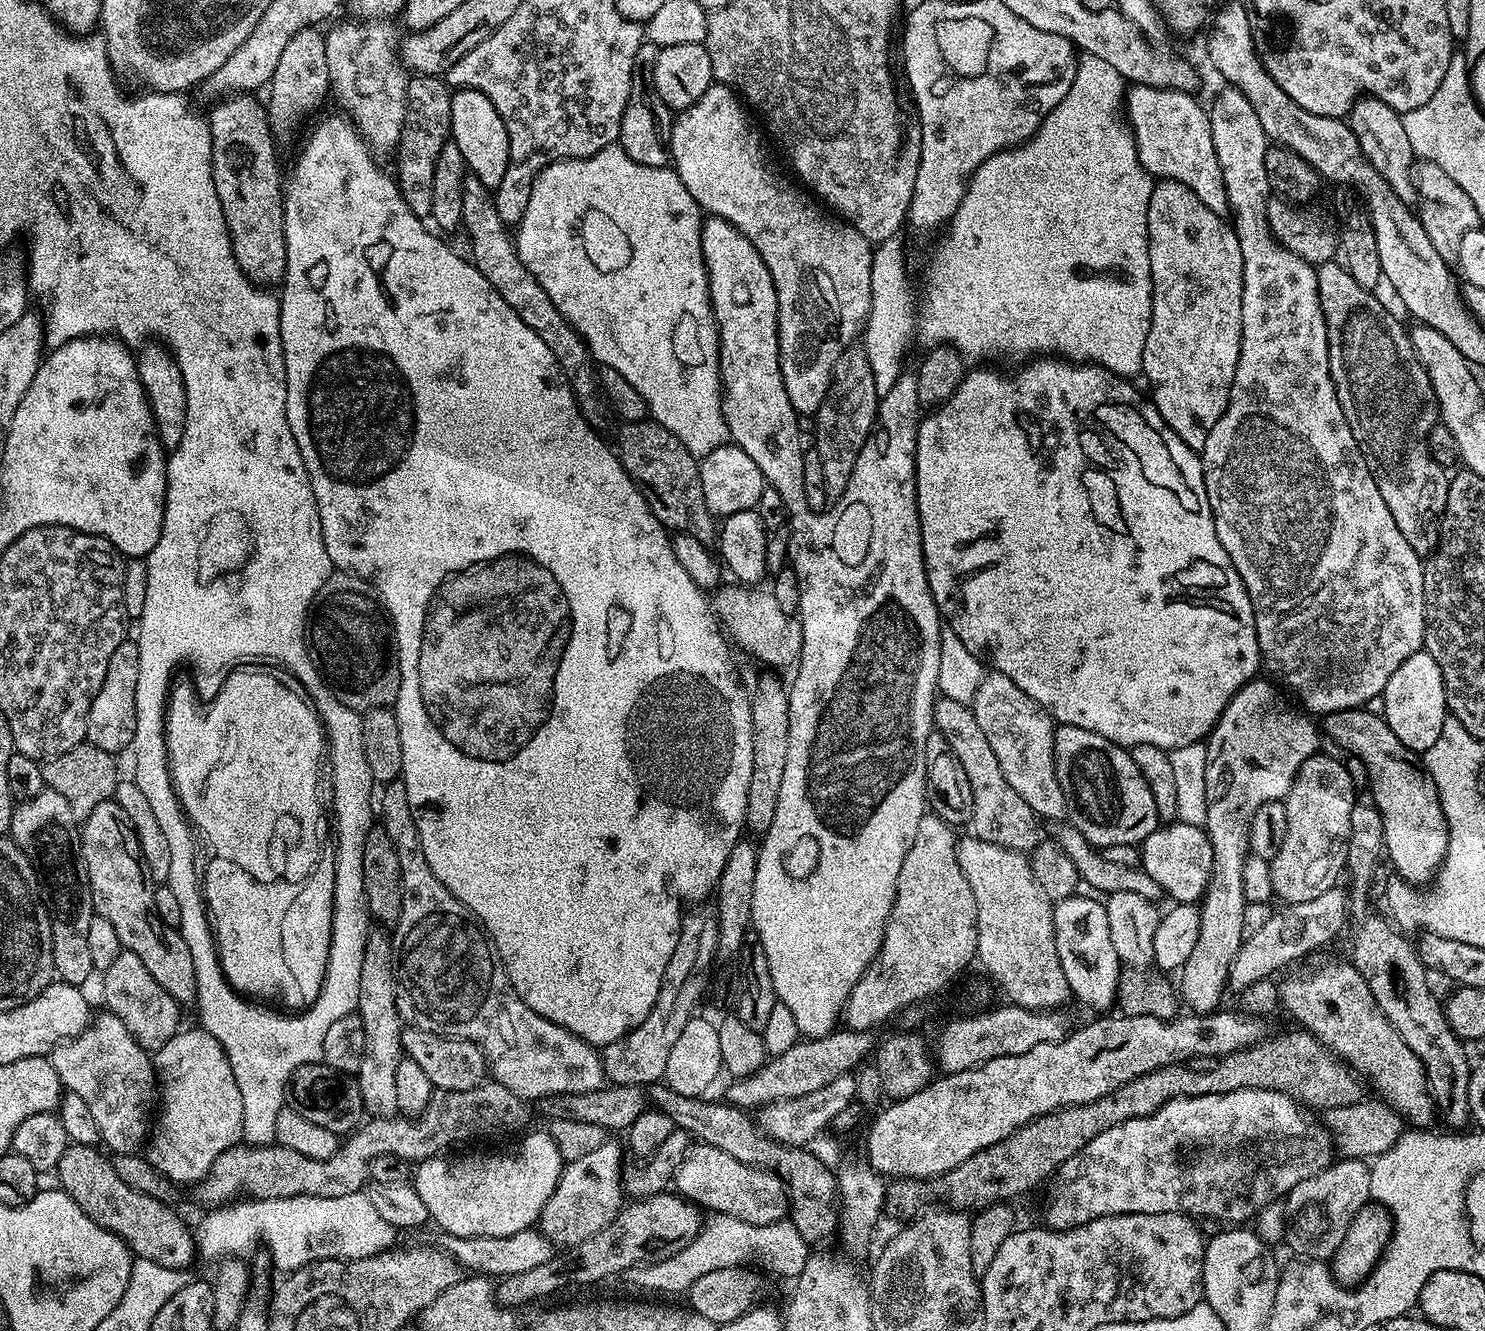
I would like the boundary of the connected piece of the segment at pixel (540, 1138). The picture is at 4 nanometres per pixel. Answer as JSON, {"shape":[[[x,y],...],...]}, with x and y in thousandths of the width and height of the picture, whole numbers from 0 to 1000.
{"shape":[[[369,849],[365,850],[356,850],[355,852],[351,853],[350,856],[345,863],[342,863],[340,866],[318,866],[316,869],[304,869],[305,867],[297,867],[296,869],[290,869],[289,872],[284,872],[279,878],[279,889],[281,894],[281,898],[284,899],[284,903],[287,903],[287,909],[290,914],[290,919],[294,920],[297,923],[297,926],[302,929],[332,929],[333,930],[338,930],[341,927],[349,927],[349,924],[354,924],[359,922],[364,916],[364,910],[368,906],[368,903],[370,900],[370,897],[373,897],[373,894],[376,891],[377,884],[380,881],[380,875],[381,872],[377,869],[376,861],[374,860],[373,855]]]}

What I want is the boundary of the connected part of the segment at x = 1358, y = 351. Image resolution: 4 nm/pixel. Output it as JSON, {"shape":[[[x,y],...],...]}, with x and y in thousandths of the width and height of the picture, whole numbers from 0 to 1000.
{"shape":[[[899,195],[888,199],[886,209],[889,230],[894,246],[896,284],[900,291],[904,311],[906,311],[906,317],[909,317],[912,332],[914,332],[917,344],[920,344],[925,362],[928,362],[928,371],[931,371],[933,380],[936,380],[936,386],[939,386],[939,392],[941,392],[944,404],[949,407],[956,418],[961,418],[970,406],[970,389],[972,387],[976,360],[973,352],[962,341],[962,327],[968,318],[968,304],[964,288],[954,270],[949,250],[943,249],[942,242],[932,232],[926,219],[912,212],[904,198]]]}

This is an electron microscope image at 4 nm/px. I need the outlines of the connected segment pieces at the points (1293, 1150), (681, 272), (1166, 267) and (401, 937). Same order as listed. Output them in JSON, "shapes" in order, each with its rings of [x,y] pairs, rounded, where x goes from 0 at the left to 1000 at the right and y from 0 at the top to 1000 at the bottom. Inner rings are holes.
{"shapes":[[[[837,817],[830,820],[821,820],[820,822],[809,822],[809,823],[795,823],[792,826],[785,828],[777,837],[769,840],[761,840],[761,843],[756,843],[753,846],[747,846],[747,849],[742,849],[729,864],[726,864],[719,872],[714,875],[712,878],[714,887],[711,890],[711,899],[706,902],[703,908],[702,919],[709,924],[714,923],[723,923],[727,920],[739,915],[740,914],[749,914],[756,911],[764,911],[765,912],[781,912],[782,911],[796,911],[801,915],[809,915],[814,914],[816,917],[827,917],[828,920],[835,921],[842,917],[852,906],[857,904],[860,900],[867,899],[867,896],[874,888],[881,887],[885,882],[888,882],[895,875],[898,874],[898,854],[894,847],[888,841],[886,841],[879,835],[879,830],[871,823],[867,823],[865,820],[859,820],[853,817]]],[[[417,107],[406,111],[403,116],[395,117],[391,120],[377,120],[366,126],[358,137],[358,145],[354,153],[354,161],[352,161],[350,168],[347,169],[346,180],[347,187],[357,206],[362,209],[365,218],[370,221],[370,227],[376,230],[376,233],[380,237],[393,255],[395,264],[408,276],[416,278],[430,296],[432,296],[436,303],[438,315],[448,320],[462,338],[469,344],[478,341],[484,335],[491,333],[492,328],[490,317],[488,316],[488,302],[486,300],[485,284],[485,254],[483,249],[482,240],[479,235],[479,221],[477,219],[476,200],[474,198],[473,186],[473,157],[466,147],[462,143],[459,134],[455,125],[448,125],[438,126],[432,125],[425,120],[422,113]]],[[[782,134],[776,137],[774,146],[774,155],[773,156],[773,193],[774,194],[774,206],[776,207],[776,238],[774,239],[774,248],[772,251],[772,263],[769,263],[769,282],[773,285],[776,291],[774,300],[776,305],[782,311],[785,320],[801,335],[806,341],[810,340],[812,335],[812,329],[815,323],[818,323],[818,317],[826,308],[827,304],[827,295],[831,287],[831,278],[834,275],[834,266],[836,260],[836,215],[838,214],[838,198],[836,197],[836,185],[834,182],[834,176],[832,171],[825,163],[818,161],[803,144],[799,140],[796,140],[790,135]]],[[[271,585],[263,586],[258,590],[257,595],[259,596],[255,598],[255,616],[260,627],[263,627],[271,651],[271,687],[264,703],[267,755],[270,767],[278,772],[308,778],[309,781],[321,784],[326,790],[326,799],[331,811],[356,828],[360,828],[362,823],[371,825],[378,822],[392,822],[407,817],[405,791],[391,778],[382,775],[374,766],[365,765],[352,753],[328,700],[319,690],[318,684],[306,676],[300,666],[292,660],[292,654],[290,654],[287,642],[284,642],[281,621],[279,621],[279,612],[276,612],[276,600],[273,600]]]]}

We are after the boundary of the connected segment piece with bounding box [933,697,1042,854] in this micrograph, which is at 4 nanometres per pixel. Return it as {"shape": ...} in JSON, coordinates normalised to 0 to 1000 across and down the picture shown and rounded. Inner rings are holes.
{"shape":[[[632,524],[628,530],[628,545],[633,549],[640,563],[642,563],[653,587],[653,594],[656,596],[656,612],[653,617],[654,624],[664,633],[669,633],[671,636],[677,636],[684,640],[694,641],[700,633],[702,626],[698,618],[699,614],[694,606],[686,597],[680,588],[675,582],[675,576],[672,576],[672,569],[669,569],[669,563],[667,557],[659,545],[654,531],[642,525]]]}

